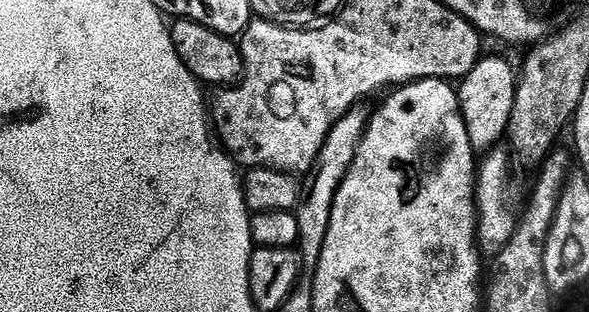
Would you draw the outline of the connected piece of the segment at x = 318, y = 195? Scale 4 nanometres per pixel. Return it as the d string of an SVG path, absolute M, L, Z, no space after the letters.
M359 108L350 110L344 118L337 120L337 124L329 132L327 142L319 153L319 161L313 170L315 179L311 182L311 190L309 186L309 191L294 211L299 228L301 253L308 263L318 262L321 256L325 236L329 232L331 209L335 203L339 185L343 182L343 177L351 170L351 165L355 163L355 153L359 150L359 142L363 139L363 135L367 133L369 118L366 113L363 115L361 110Z

